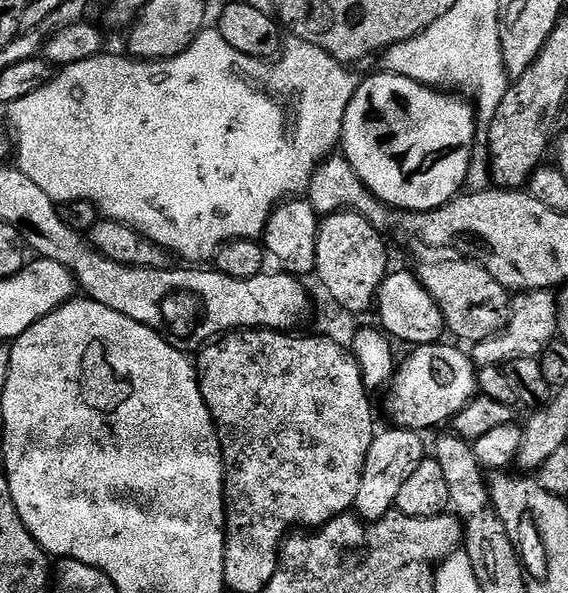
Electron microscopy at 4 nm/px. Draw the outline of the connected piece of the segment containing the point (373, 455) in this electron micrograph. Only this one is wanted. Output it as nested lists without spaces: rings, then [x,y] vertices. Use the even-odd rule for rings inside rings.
[[[394,427],[390,431],[379,430],[372,441],[372,449],[368,449],[368,461],[364,461],[364,473],[360,477],[360,490],[356,493],[353,510],[359,519],[374,523],[395,510],[398,494],[404,481],[412,477],[419,463],[427,458],[428,447],[422,444],[423,436],[417,431],[406,431],[402,427]]]

